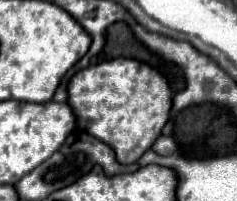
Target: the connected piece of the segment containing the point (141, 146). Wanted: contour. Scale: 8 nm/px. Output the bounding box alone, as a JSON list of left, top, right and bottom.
[67,58,171,164]

